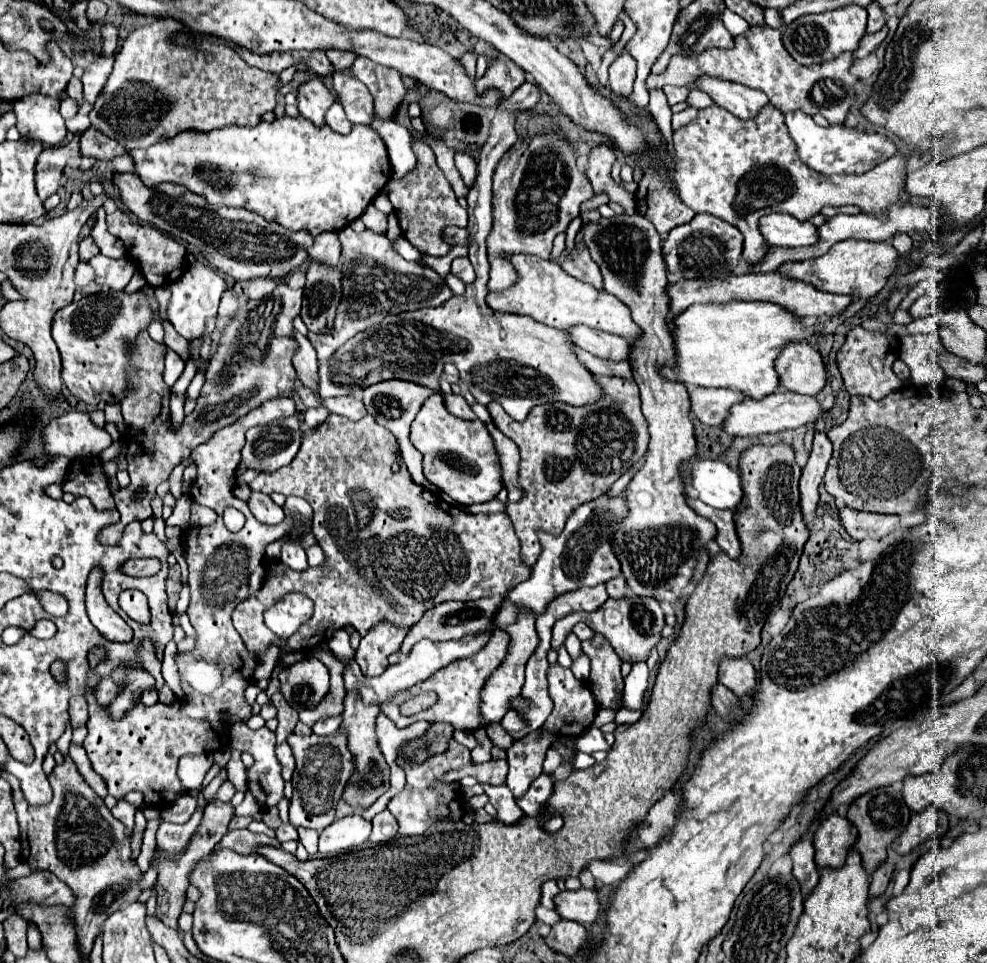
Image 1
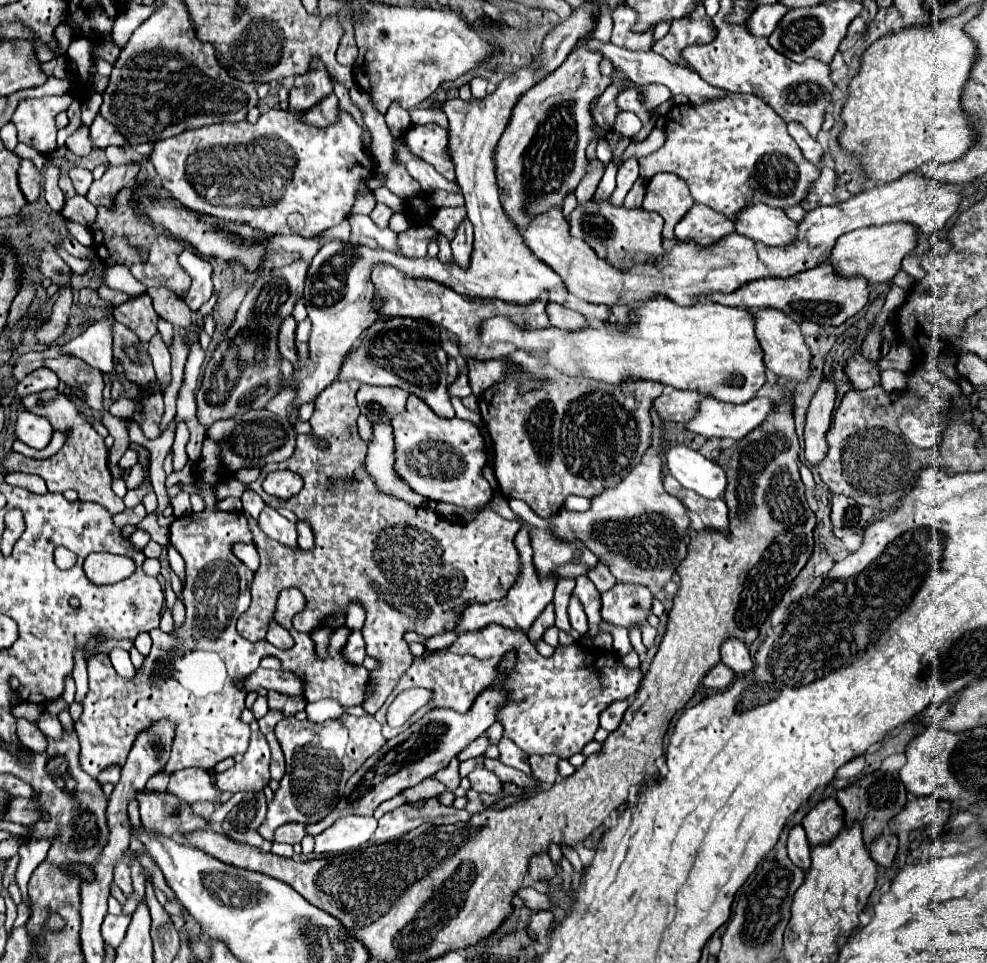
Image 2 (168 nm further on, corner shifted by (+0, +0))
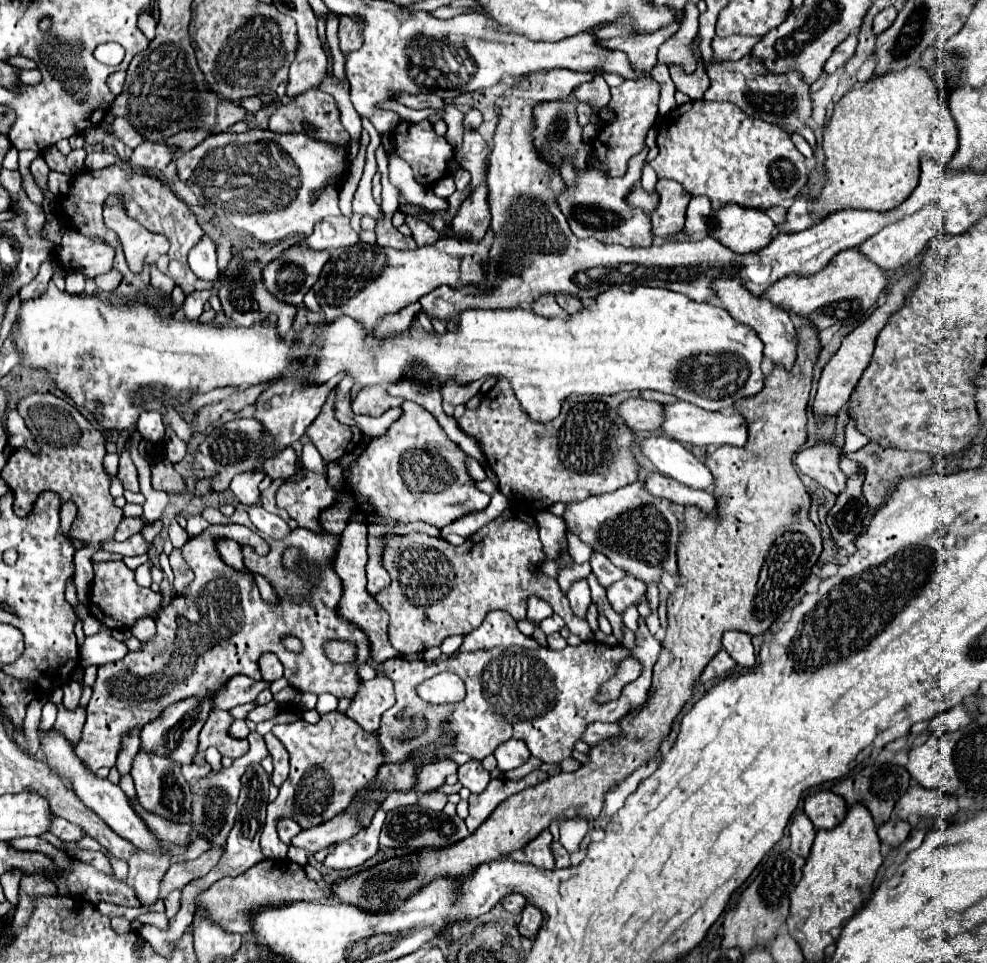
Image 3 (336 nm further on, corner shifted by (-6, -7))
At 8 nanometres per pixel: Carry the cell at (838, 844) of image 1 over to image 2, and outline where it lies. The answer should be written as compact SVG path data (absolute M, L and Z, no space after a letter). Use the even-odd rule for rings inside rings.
M827 797L817 803L803 819L803 827L811 847L829 843L843 829L843 809L837 799Z

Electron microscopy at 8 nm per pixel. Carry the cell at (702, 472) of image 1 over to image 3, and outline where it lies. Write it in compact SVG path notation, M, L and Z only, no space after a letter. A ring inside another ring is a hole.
M653 436L643 440L639 448L661 474L685 486L691 486L693 490L713 488L713 476L709 468L701 460L697 460L681 442L663 436Z

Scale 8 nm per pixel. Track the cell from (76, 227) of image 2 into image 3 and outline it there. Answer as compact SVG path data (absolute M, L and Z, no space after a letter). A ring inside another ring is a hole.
M51 146L49 150L43 152L43 158L47 162L47 166L55 172L73 176L79 174L83 170L83 162L85 162L85 150L73 150L71 154L63 156L55 146Z

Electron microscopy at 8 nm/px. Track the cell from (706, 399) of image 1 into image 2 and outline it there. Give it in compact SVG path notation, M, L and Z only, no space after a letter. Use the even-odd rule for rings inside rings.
M665 387L663 395L653 401L653 409L661 417L661 421L683 423L693 417L699 401L701 395L697 391L681 391L681 389Z

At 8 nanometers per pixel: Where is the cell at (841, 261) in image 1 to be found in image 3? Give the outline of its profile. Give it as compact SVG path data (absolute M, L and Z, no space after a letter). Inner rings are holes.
M925 206L923 210L915 212L913 216L901 218L899 222L885 226L881 232L877 232L875 236L867 238L863 244L857 246L857 250L871 260L873 264L877 264L879 268L887 270L887 272L895 272L903 266L907 266L915 256L919 256L923 252L923 248L927 246L927 242L939 234L939 230L943 228L943 218L937 206Z

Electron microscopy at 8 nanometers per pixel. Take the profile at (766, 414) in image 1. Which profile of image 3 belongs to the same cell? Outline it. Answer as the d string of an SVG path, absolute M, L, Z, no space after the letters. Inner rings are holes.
M675 402L667 408L667 418L663 422L663 432L671 436L673 440L687 442L691 446L745 446L747 442L747 420L733 412L733 414L723 414L723 412L709 412L703 408L697 408L689 402Z

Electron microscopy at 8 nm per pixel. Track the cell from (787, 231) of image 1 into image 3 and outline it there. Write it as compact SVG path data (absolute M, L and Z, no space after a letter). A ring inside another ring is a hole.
M727 206L713 212L715 226L711 236L719 238L731 250L745 254L765 248L777 234L775 222L765 214L765 210Z

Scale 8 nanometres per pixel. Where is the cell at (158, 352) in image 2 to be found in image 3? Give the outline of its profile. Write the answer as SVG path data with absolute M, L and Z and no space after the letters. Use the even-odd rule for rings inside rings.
M166 426L165 430L165 447L166 457L173 465L180 462L186 455L187 444L178 438L170 426Z

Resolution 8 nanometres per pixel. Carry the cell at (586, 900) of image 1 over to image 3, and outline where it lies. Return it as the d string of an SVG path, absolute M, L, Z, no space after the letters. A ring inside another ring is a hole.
M511 894L511 896L507 896L507 898L503 900L503 906L505 906L505 910L509 910L511 914L521 914L523 908L527 906L527 900L525 900L525 896L521 896L521 894Z

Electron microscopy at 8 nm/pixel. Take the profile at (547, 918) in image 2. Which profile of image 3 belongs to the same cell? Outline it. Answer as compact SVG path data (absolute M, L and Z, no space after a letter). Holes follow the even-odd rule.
M525 906L523 914L521 914L521 922L519 922L519 932L525 936L525 938L531 938L535 940L539 928L543 926L543 914L539 908L535 906Z

